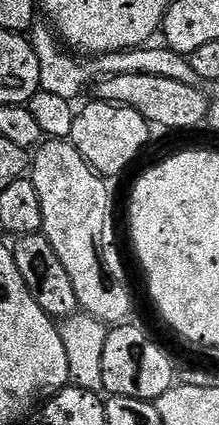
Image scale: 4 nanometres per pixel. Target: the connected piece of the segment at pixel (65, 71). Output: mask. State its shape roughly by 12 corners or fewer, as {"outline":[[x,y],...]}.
{"outline":[[33,22],[40,92],[72,102],[104,76],[199,81],[168,47],[74,55],[52,24]]}

